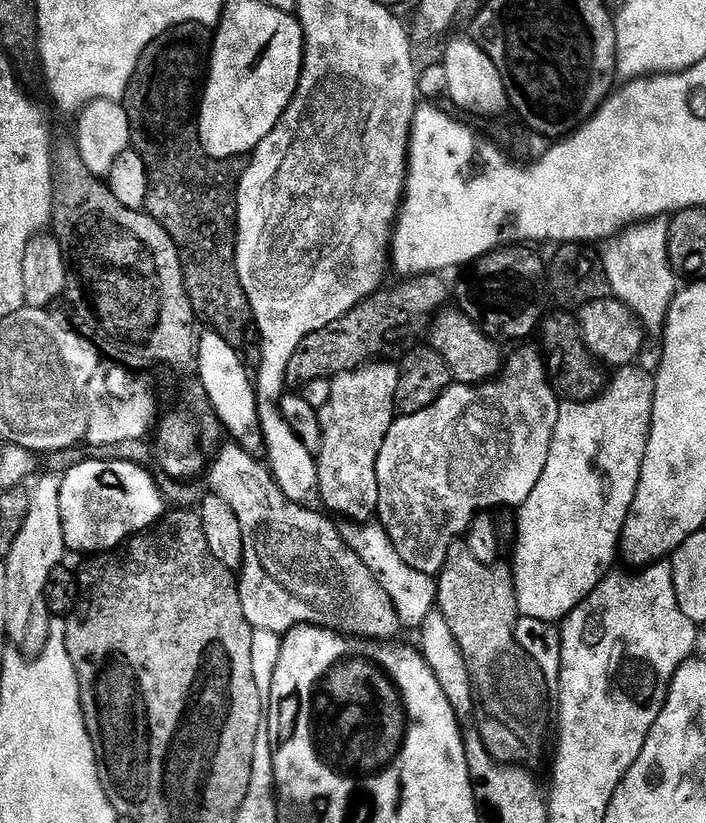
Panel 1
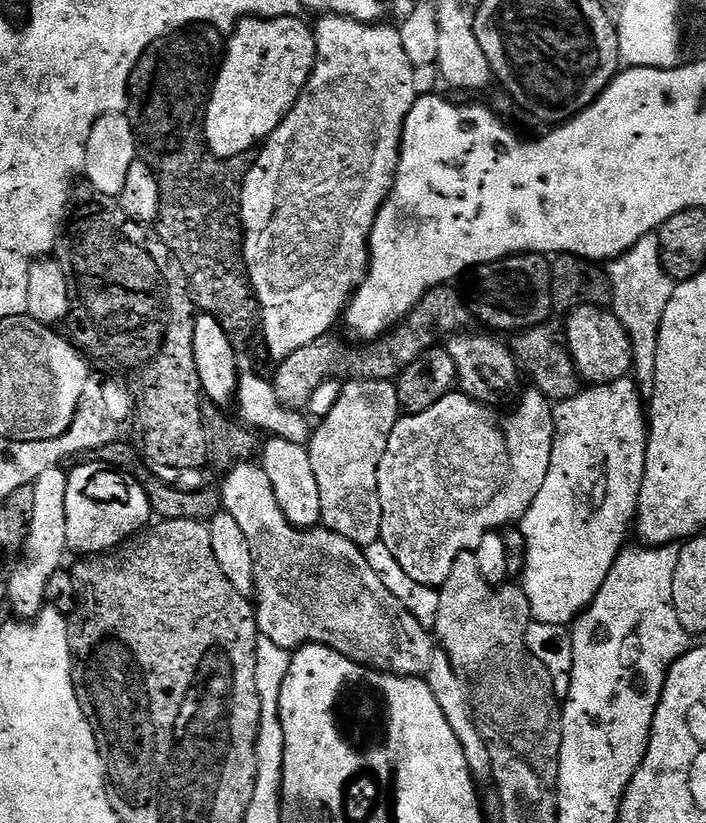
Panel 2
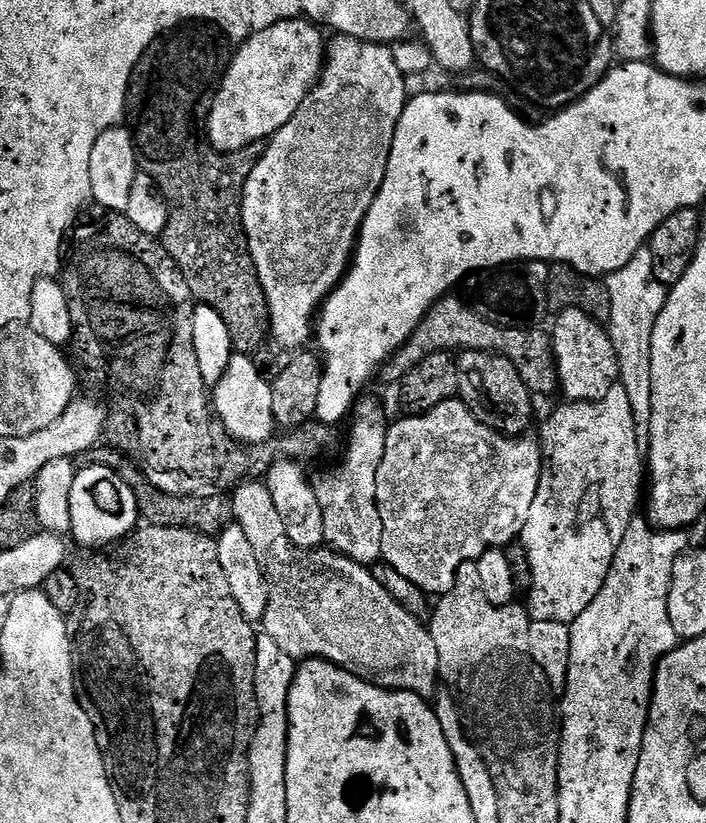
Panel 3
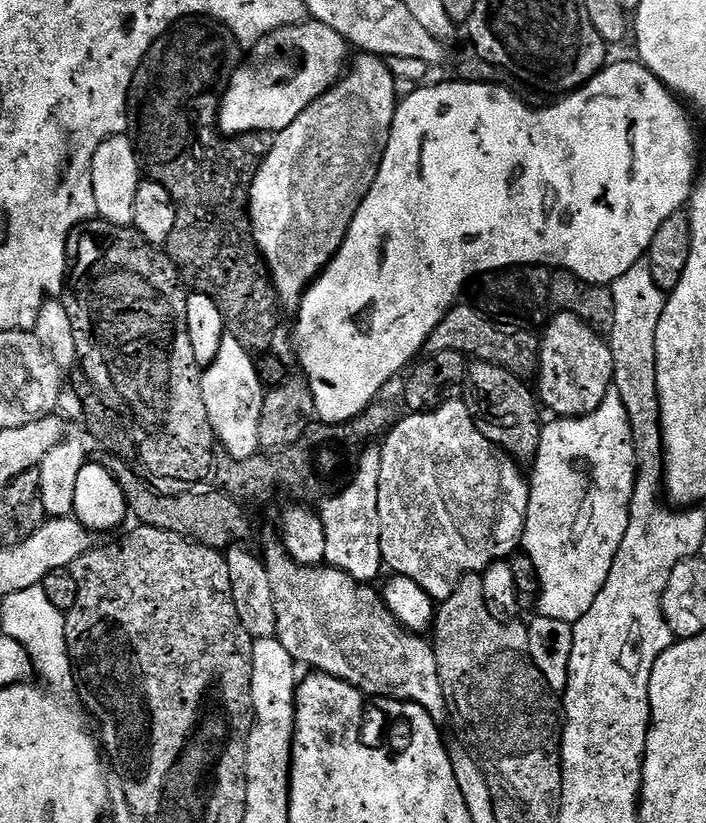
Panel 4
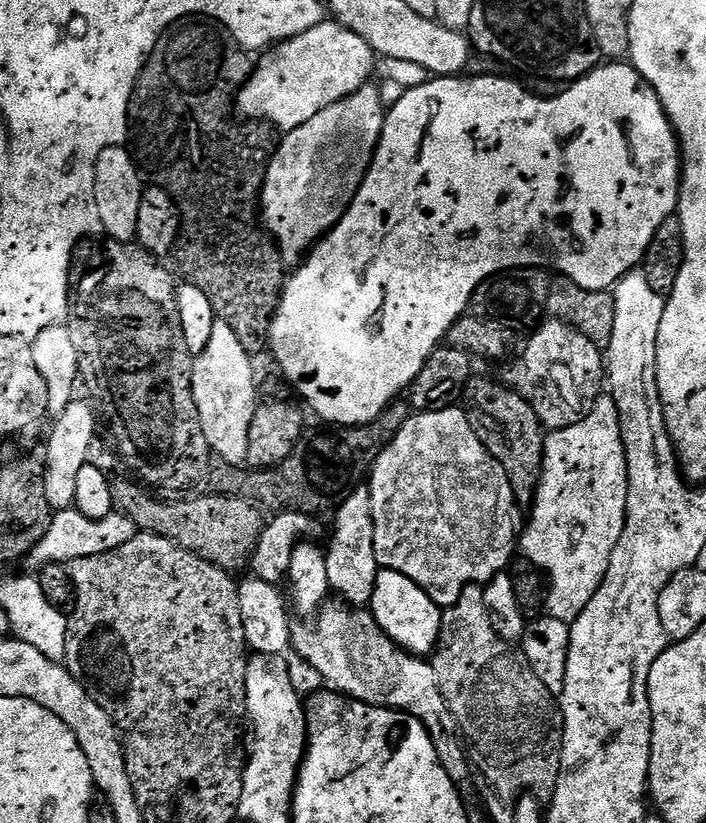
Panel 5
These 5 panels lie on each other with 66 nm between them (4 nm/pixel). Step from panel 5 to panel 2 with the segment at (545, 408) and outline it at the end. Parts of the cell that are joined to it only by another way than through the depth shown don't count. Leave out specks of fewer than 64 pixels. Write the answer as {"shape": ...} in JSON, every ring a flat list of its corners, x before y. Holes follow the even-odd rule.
{"shape":[[582,306,567,313,566,320,566,347,585,385,609,384,632,372,632,343,615,312,604,306]]}

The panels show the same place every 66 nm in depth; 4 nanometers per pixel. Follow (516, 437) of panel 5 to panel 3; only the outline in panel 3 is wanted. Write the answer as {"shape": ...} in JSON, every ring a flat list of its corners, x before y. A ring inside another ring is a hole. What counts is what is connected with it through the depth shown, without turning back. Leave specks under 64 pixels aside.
{"shape":[[462,352,459,353,460,394,459,399,474,414,496,432,517,438,525,435,532,424,532,403,534,397,529,392,522,374,514,370,514,362,502,358,496,352]]}

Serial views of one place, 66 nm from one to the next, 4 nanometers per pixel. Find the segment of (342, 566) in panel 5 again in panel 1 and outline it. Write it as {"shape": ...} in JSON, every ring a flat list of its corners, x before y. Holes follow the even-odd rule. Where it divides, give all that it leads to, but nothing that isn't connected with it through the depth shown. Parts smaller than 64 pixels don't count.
{"shape":[[373,362,356,368,353,372,338,374,331,381,332,389,326,406,318,409,320,413,320,451,315,453,318,482,320,483,319,503,329,513,337,512,348,520,368,522,376,516,378,510,378,454,382,450,382,442,386,442,386,434,392,421,398,415,396,395,400,370,392,362]]}

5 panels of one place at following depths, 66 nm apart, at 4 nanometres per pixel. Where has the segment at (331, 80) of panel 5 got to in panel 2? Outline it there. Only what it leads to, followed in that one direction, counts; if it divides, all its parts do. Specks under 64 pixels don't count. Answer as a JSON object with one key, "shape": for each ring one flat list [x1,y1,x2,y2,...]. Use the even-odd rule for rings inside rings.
{"shape":[[295,16,273,20,245,18,227,37,222,63,216,73,216,82,212,86,212,95,208,98,204,114,204,138,208,141,208,149,215,156,231,160,234,156,248,154,252,147,255,149,272,135,272,131,295,106,316,64,316,37,313,29,309,25,307,28,302,21]]}

